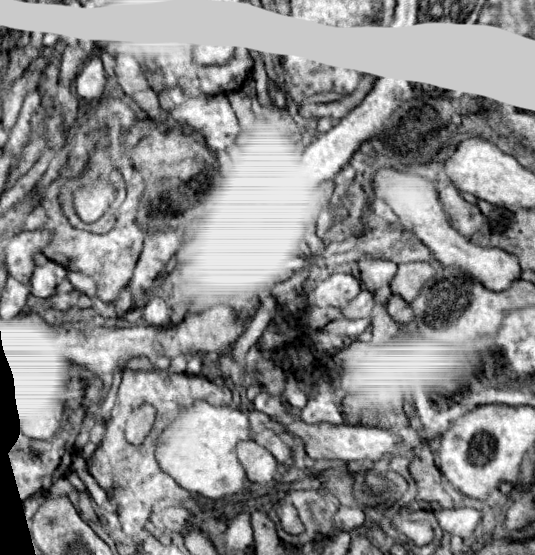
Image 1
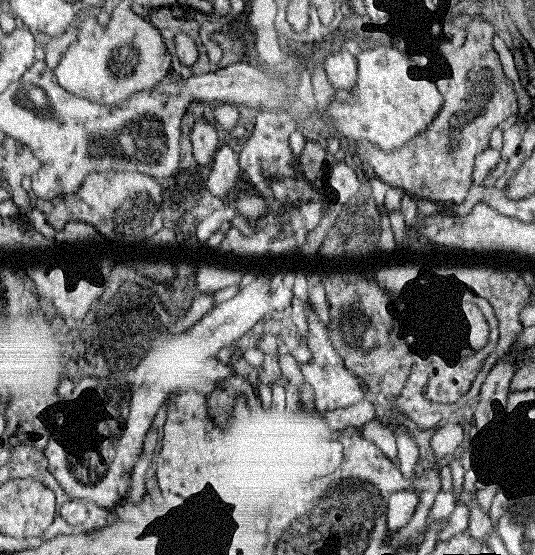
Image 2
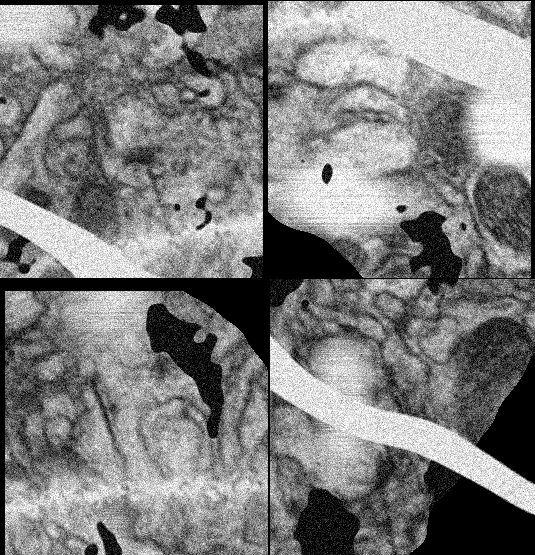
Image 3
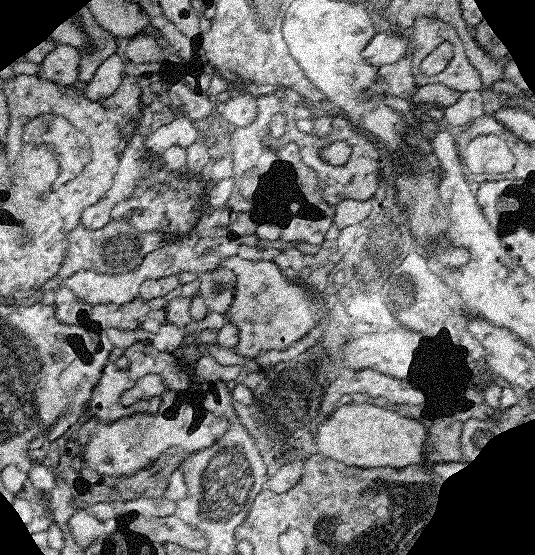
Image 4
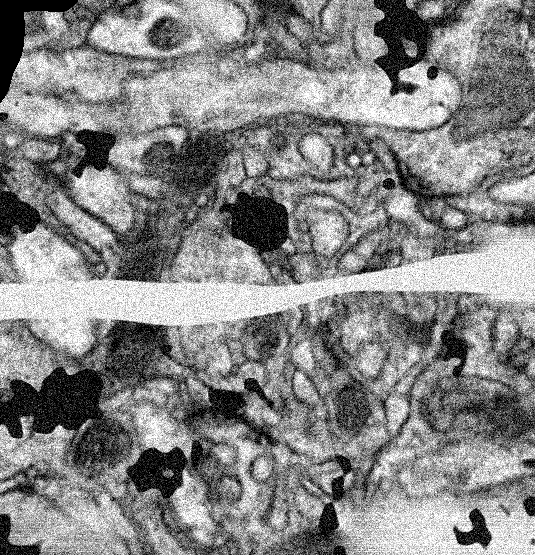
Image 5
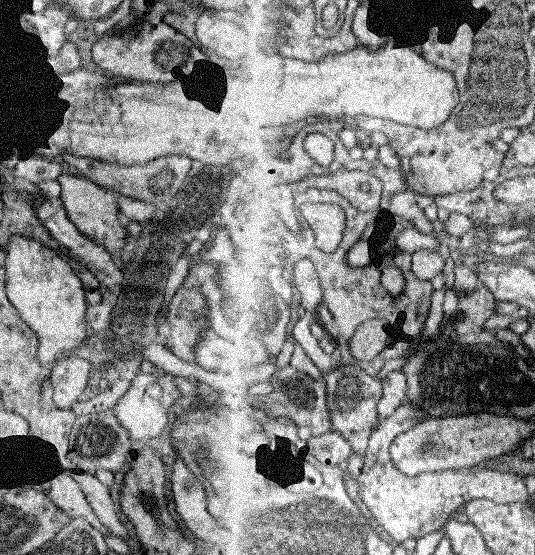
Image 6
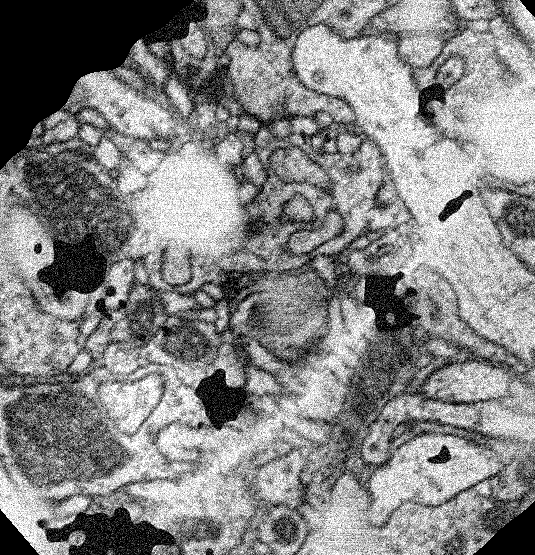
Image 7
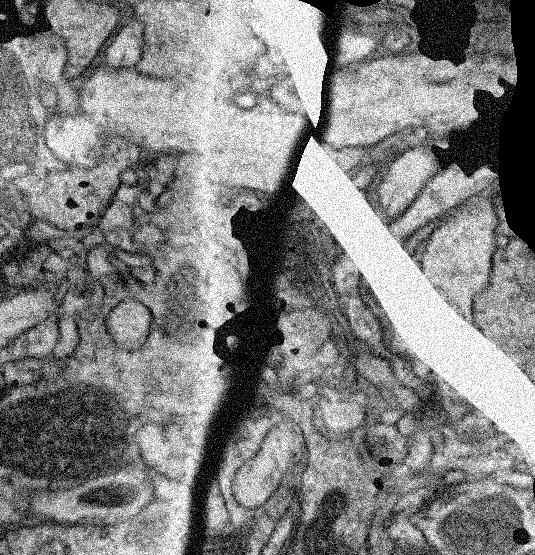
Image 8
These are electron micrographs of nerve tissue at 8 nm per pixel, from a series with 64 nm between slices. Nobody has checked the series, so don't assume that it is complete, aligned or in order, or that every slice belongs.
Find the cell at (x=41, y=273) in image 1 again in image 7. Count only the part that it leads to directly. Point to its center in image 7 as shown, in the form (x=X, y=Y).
(x=62, y=125)

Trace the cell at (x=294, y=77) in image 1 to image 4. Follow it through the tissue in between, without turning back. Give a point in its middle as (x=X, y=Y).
(x=121, y=447)

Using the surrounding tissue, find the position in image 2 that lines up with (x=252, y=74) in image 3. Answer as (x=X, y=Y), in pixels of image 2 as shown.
(x=386, y=205)

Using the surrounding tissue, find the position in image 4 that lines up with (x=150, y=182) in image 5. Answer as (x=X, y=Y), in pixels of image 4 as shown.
(x=386, y=312)

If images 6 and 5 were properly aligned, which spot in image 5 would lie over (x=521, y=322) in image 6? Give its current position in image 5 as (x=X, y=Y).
(x=523, y=355)

